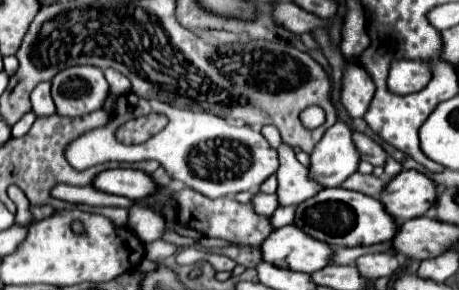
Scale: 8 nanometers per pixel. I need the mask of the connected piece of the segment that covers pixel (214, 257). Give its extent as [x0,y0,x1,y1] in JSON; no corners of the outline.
[207,253,237,271]

